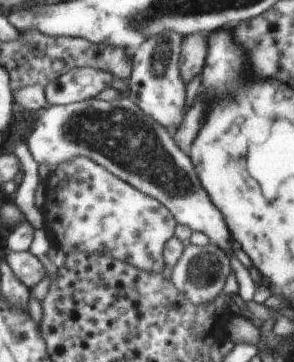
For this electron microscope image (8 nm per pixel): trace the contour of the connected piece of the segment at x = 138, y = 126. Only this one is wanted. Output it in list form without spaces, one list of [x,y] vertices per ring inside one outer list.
[[[127,97],[106,102],[93,98],[82,102],[49,106],[40,111],[35,129],[29,135],[26,144],[38,165],[55,168],[81,156],[94,160],[119,179],[126,180],[134,188],[146,192],[148,196],[154,196],[159,203],[170,208],[180,224],[187,225],[193,231],[201,231],[207,235],[211,244],[215,244],[227,255],[234,254],[234,240],[231,238],[223,214],[213,205],[208,193],[201,187],[190,156],[181,151],[172,131],[159,125],[155,119],[151,119],[151,116],[147,115],[134,100]]]

